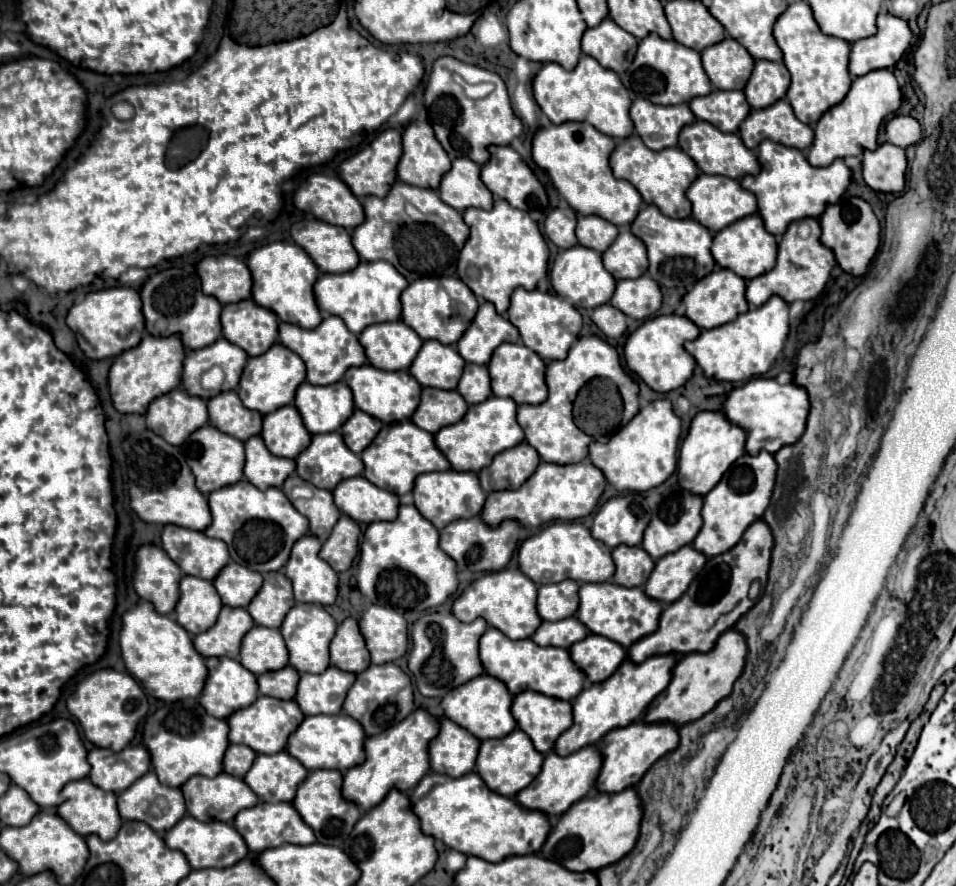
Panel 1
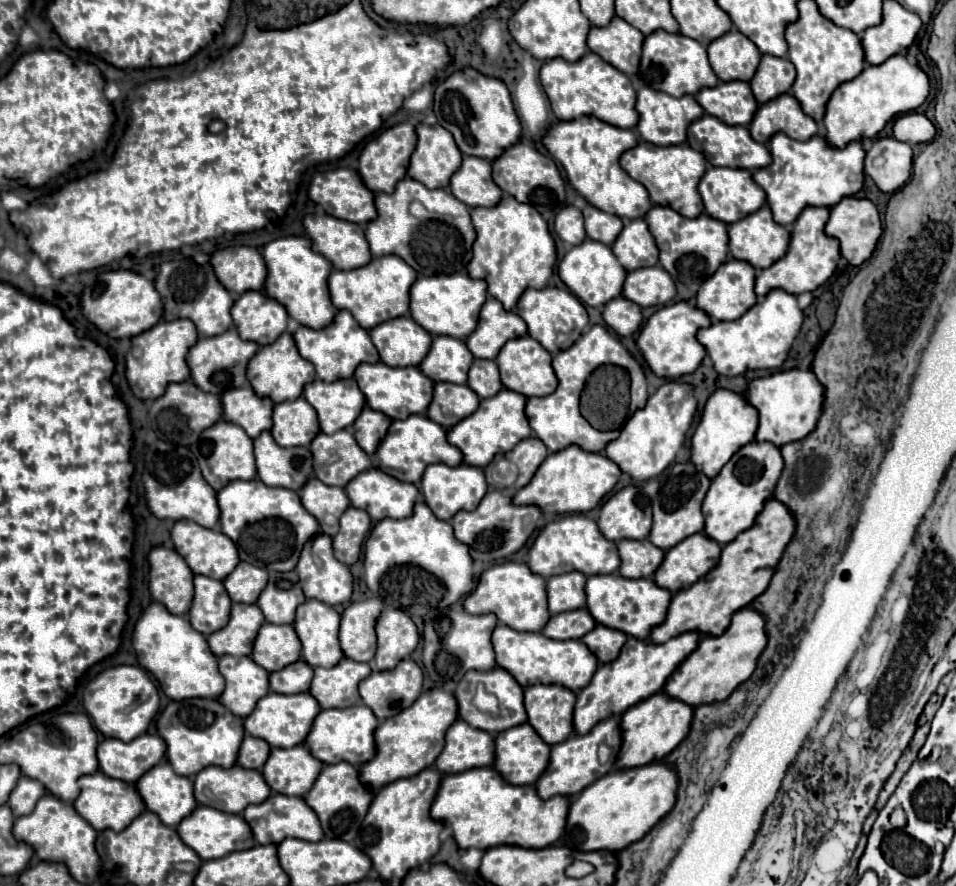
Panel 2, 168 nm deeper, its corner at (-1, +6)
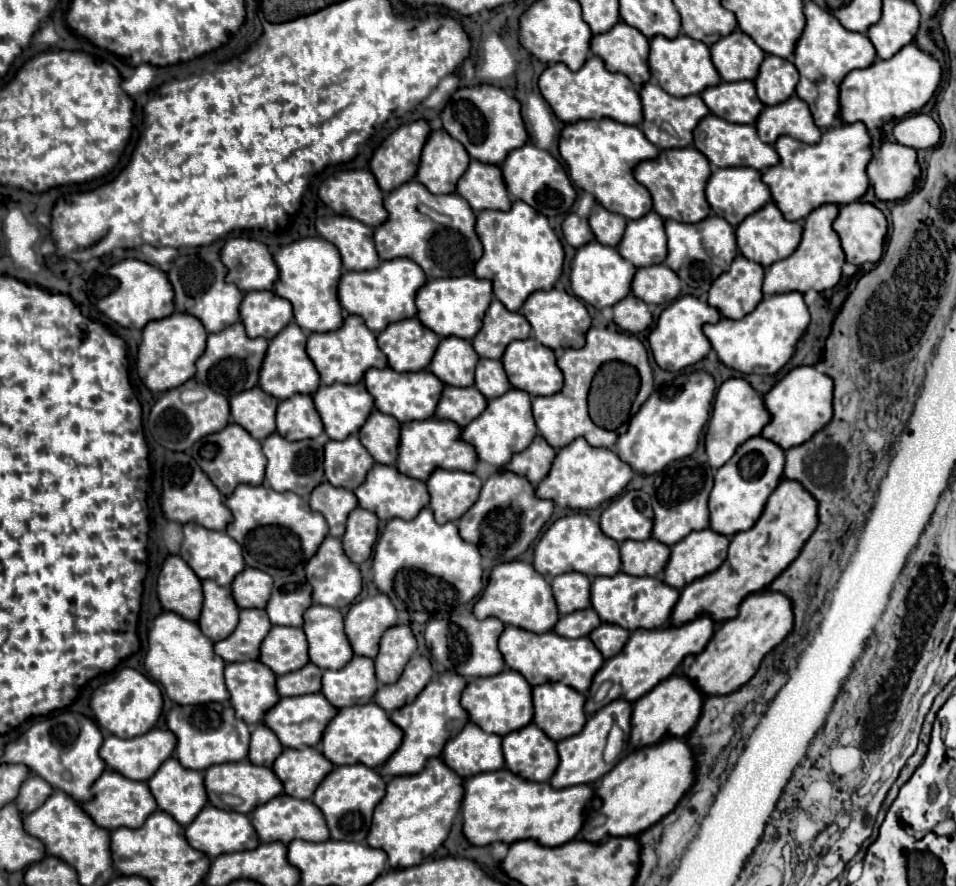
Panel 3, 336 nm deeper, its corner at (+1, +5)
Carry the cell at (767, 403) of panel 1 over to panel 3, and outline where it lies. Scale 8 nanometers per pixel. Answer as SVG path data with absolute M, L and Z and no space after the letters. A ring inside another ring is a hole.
M796 367L764 395L764 405L772 419L760 435L782 449L802 445L832 419L832 379L816 367Z

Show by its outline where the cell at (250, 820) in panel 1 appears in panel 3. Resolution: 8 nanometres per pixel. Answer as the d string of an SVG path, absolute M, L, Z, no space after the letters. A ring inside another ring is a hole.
M278 795L278 797L270 799L268 803L256 807L250 815L250 821L252 821L252 825L254 825L262 843L272 843L272 841L290 843L292 839L326 841L330 837L326 821L322 817L322 811L316 805L312 805L312 801L294 799L294 797L288 797L288 795Z

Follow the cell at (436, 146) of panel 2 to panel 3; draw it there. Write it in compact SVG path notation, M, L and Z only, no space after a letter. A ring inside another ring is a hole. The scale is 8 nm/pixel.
M444 129L432 131L424 143L416 179L430 193L454 193L456 181L468 169L468 163L470 157L460 141L452 139Z

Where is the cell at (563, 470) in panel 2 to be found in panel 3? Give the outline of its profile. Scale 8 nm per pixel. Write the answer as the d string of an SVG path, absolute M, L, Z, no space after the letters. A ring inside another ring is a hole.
M578 437L556 453L548 475L536 487L536 497L554 501L562 509L588 511L620 495L630 477L632 469L624 461L620 461L614 451L604 447L590 447L582 437Z

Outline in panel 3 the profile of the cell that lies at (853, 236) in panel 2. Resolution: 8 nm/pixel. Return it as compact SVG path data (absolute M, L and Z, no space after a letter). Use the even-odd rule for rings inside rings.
M854 201L842 205L832 227L842 241L846 261L864 265L882 257L888 223L884 213L872 203Z

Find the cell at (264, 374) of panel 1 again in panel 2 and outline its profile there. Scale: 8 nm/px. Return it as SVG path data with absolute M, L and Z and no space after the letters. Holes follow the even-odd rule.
M284 332L276 342L262 346L254 354L254 358L248 364L248 380L258 396L268 396L278 404L286 400L296 400L304 392L304 386L316 380L316 370L308 360L304 360L298 354L294 336L290 332Z

